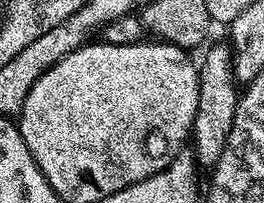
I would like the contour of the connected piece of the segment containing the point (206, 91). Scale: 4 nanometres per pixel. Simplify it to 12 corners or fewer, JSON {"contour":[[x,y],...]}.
{"contour":[[216,44],[198,64],[191,143],[216,167],[234,126],[232,50]]}

